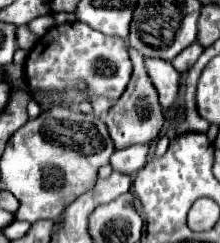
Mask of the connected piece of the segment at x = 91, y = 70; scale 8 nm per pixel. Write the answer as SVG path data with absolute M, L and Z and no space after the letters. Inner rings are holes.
M83 22L55 24L31 48L24 66L25 80L33 90L57 92L65 102L83 102L87 96L105 96L117 100L131 78L131 60L127 42L89 28ZM85 82L87 92L79 92L77 84Z

